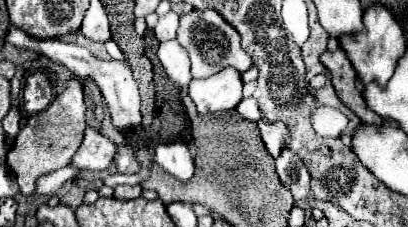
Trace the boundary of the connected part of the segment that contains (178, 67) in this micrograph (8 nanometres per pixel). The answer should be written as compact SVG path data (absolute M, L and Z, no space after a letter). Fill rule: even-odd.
M175 39L163 41L163 43L159 45L157 57L159 57L161 65L165 67L169 79L171 79L177 87L185 89L185 87L189 85L189 81L191 81L191 73L189 73L189 57L187 57L185 49L183 49Z

